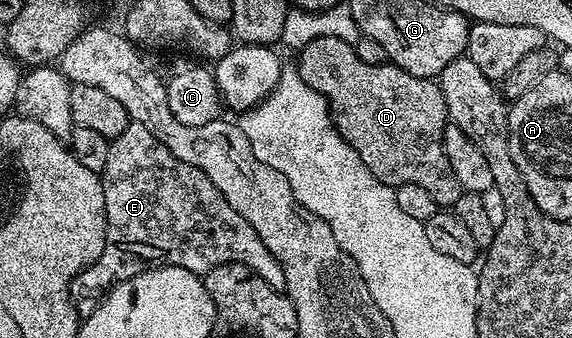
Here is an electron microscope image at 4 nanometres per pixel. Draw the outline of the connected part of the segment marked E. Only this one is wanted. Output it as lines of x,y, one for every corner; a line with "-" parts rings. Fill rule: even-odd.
128,122
125,133
110,140
109,161
105,161
102,173
103,192
105,193
105,213
107,214
107,240
101,257
92,267
86,267
76,279
71,282
71,294
77,300
77,310
80,316
86,317
97,306
97,294
106,293
117,283
132,279
137,273
147,271
151,267
184,267
202,276
212,271
222,263
240,263
248,267
257,277
264,279
273,289
286,292
285,273
281,273
281,265
269,249
265,249
265,241
257,237
253,225
225,201
225,197
209,181
201,169
193,165
185,165
145,125

